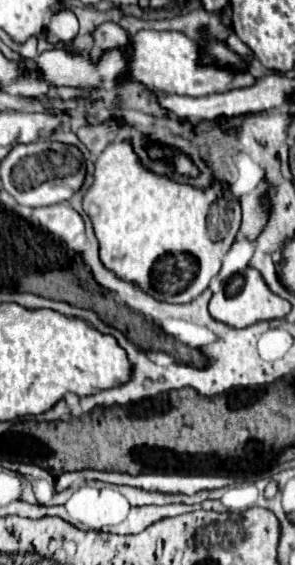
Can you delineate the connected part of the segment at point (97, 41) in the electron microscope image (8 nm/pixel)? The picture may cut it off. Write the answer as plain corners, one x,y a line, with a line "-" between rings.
103,22
101,26
95,28
93,46
89,50
89,56
91,60
99,62
107,50
123,50
123,56
127,58
133,54
129,34
115,22

